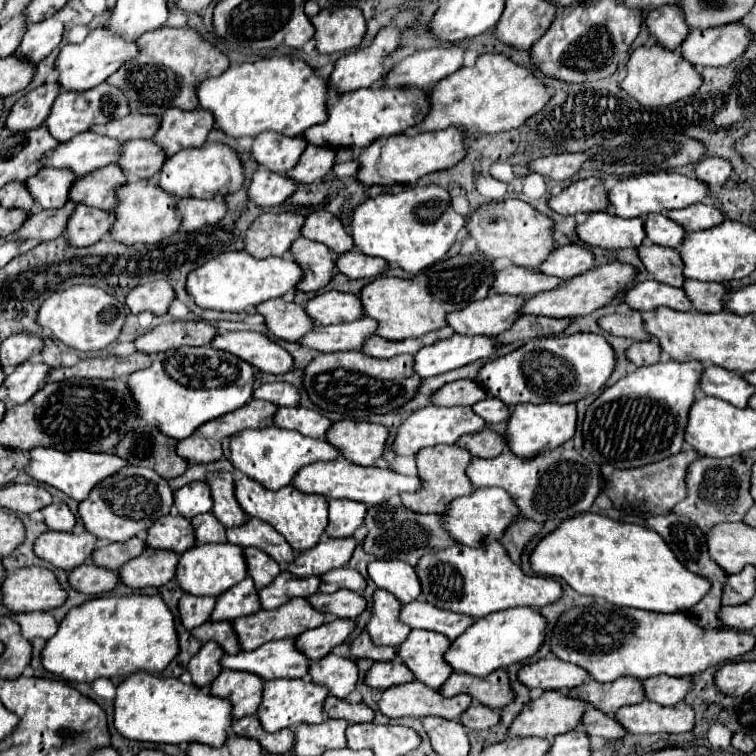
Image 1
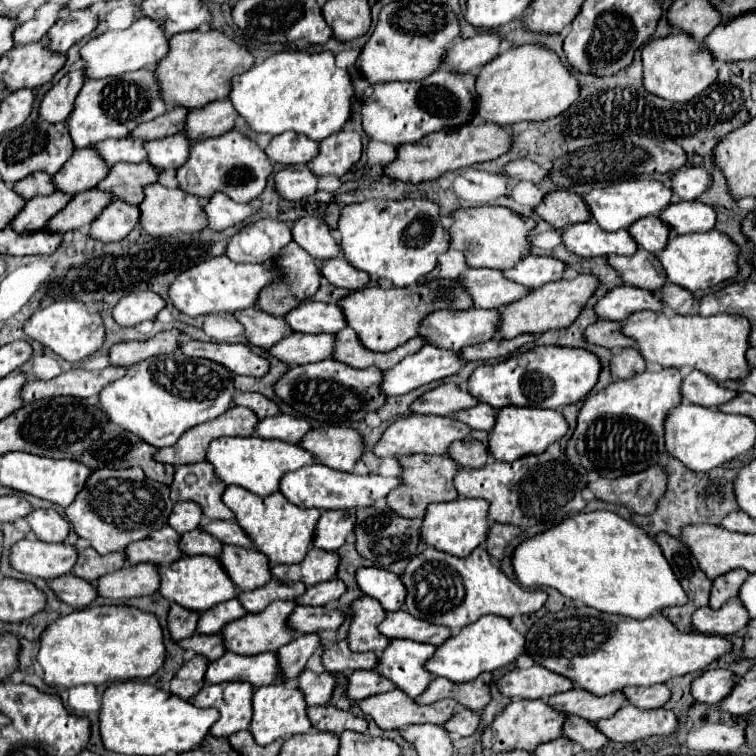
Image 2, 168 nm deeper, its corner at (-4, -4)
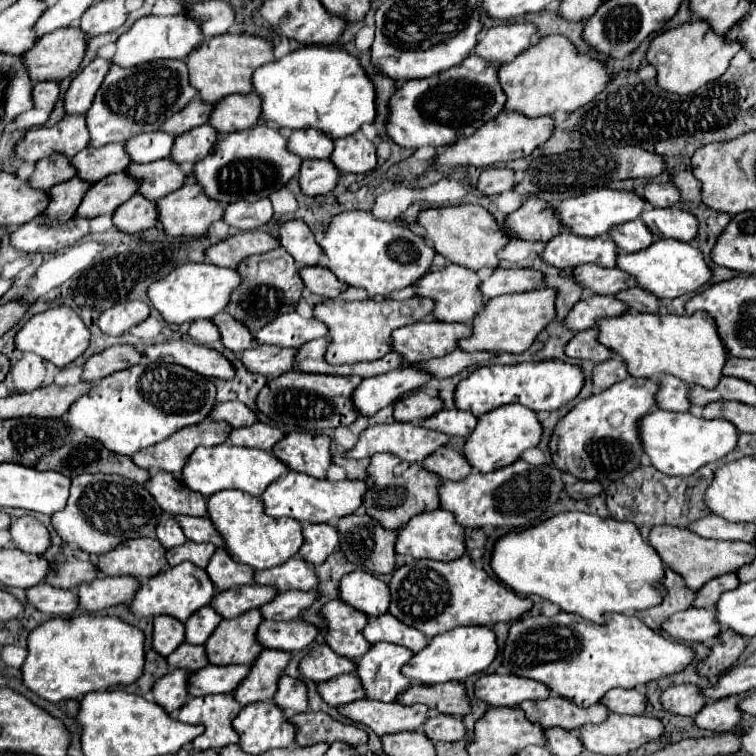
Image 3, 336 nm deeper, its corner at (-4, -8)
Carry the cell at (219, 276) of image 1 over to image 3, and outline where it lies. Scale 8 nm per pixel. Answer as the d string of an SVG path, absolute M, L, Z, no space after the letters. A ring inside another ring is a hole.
M211 262L199 264L183 264L175 268L167 278L157 280L149 288L149 298L153 308L161 312L161 316L171 324L193 322L199 318L211 318L217 312L227 308L227 300L231 300L231 292L243 282L237 270L221 268Z

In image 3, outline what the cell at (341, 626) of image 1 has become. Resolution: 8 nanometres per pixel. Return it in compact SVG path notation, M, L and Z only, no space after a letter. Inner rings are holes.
M279 650L261 652L261 656L255 660L255 666L251 668L249 676L233 692L235 700L241 706L247 706L251 702L271 700L277 692L279 676L285 672L289 662L291 662L289 652L279 652Z

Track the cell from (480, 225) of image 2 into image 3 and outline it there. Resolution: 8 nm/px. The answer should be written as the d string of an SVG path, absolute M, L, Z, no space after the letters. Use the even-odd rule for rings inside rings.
M459 204L459 206L441 206L441 208L429 208L421 212L419 224L425 228L425 238L431 240L433 248L451 260L453 264L471 268L471 270L481 270L489 268L495 270L499 266L499 252L507 246L507 236L499 232L499 222L495 216L475 204Z

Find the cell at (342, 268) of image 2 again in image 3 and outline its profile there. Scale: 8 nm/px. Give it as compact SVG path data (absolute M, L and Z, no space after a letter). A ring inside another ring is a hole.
M307 266L301 268L301 278L305 282L305 288L309 288L313 294L325 296L325 298L337 298L347 290L347 284L343 284L339 278L335 278L333 272L325 266Z

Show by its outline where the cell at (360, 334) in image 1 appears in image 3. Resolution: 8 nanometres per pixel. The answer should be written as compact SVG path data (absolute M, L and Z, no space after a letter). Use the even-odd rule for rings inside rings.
M257 344L245 350L241 360L251 372L275 378L291 370L291 364L295 364L295 352L299 352L299 348L275 348L271 344Z

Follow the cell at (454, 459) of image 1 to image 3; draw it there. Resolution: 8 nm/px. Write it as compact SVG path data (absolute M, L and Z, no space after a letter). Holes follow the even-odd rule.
M375 454L371 458L369 476L375 480L375 488L367 490L363 500L365 512L377 518L389 530L401 530L413 516L439 508L439 478L435 476L435 472L427 472L423 464L415 462L409 464L409 468L403 474L395 474L393 468L397 464L401 464L401 460L391 454Z

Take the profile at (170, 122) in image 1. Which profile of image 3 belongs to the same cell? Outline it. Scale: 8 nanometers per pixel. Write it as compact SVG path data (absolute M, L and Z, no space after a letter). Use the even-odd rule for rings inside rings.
M253 92L247 96L231 94L213 106L209 124L215 128L219 136L231 134L235 130L245 130L251 124L255 124L259 120L259 110L261 102L259 96L255 96Z

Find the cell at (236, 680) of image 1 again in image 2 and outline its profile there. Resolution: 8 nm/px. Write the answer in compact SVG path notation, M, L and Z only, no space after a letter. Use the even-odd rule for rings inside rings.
M213 684L203 686L201 692L193 696L191 704L195 704L197 708L217 708L221 716L213 724L209 734L215 738L227 738L249 728L251 696L253 688L249 684Z

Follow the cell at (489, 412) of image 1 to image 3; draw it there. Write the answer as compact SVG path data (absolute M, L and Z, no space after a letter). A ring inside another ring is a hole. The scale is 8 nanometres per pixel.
M453 408L453 410L441 410L435 416L425 418L419 424L423 424L425 428L431 428L431 430L445 432L449 436L469 436L469 432L475 430L475 422L477 422L477 418L471 412Z

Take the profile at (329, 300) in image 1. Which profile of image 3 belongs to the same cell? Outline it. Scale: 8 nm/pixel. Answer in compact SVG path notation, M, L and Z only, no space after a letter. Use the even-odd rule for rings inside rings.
M289 312L289 314L281 314L271 324L263 326L255 334L255 340L259 344L275 344L281 348L293 348L293 346L303 346L309 340L323 338L327 334L329 330L321 320L303 318L297 312Z

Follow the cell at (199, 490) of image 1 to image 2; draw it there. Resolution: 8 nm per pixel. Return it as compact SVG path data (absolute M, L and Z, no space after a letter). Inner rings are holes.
M179 502L173 506L173 512L167 522L175 532L185 534L185 532L195 530L201 524L201 512L199 512L199 508L195 508L195 504Z

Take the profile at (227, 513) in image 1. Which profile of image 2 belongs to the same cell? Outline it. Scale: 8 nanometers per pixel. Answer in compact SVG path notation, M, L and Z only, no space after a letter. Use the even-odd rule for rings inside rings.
M205 462L177 466L173 482L169 486L171 500L191 500L201 506L201 512L209 520L233 520L231 510L221 502L225 484L215 480L211 466Z

